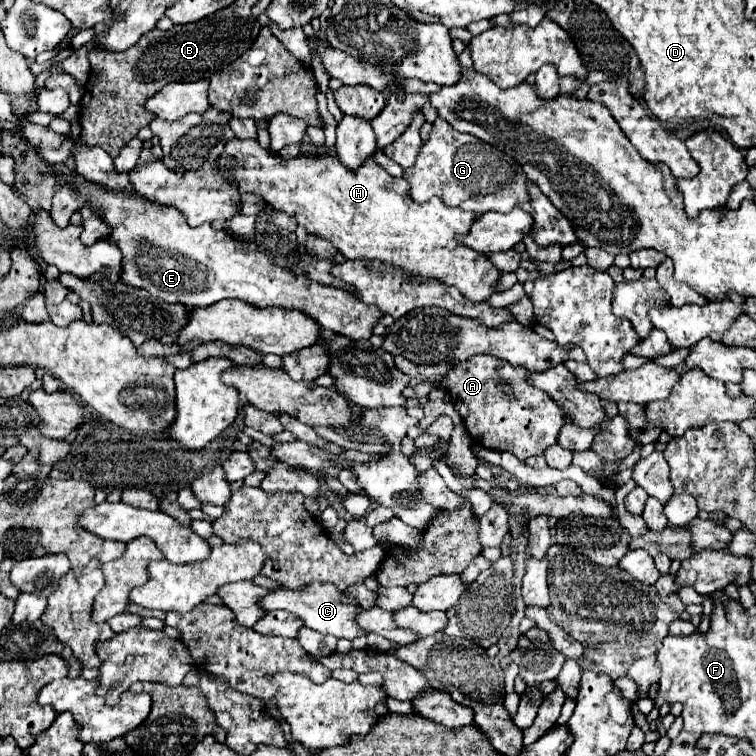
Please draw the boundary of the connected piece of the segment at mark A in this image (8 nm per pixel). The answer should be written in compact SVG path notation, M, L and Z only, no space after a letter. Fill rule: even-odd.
M472 356L464 362L452 364L440 384L426 380L414 386L414 400L422 400L436 386L442 386L451 396L457 412L474 442L492 450L506 450L520 460L528 456L540 456L548 446L556 444L558 432L564 426L562 410L540 388L526 382L526 370L512 366L494 356Z

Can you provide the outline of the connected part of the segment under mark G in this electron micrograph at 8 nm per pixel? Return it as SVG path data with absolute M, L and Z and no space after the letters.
M442 118L432 124L430 140L420 148L414 166L404 170L404 178L410 182L410 196L418 204L438 196L448 206L460 206L462 210L480 214L488 210L506 212L516 204L530 202L526 190L528 178L516 160L476 136L454 130Z

